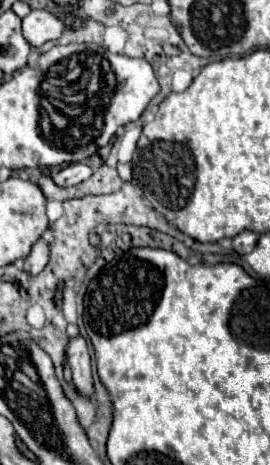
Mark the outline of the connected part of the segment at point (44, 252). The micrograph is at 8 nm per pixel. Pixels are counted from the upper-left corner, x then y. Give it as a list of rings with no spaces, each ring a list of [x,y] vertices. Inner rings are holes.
[[[38,238],[36,244],[32,246],[32,252],[24,260],[24,270],[30,274],[38,274],[48,264],[48,258],[50,258],[50,246],[46,244],[44,238]]]

